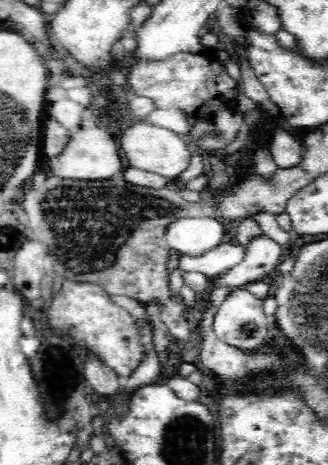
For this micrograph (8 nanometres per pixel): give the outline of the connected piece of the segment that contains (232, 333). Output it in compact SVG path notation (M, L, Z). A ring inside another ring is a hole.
M242 287L229 291L214 315L213 329L216 336L226 344L245 350L271 343L276 334L275 319L264 313L262 299Z

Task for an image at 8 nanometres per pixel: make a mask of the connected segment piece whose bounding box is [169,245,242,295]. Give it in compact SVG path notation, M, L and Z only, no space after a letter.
M236 245L219 246L212 248L200 256L181 255L177 268L172 270L170 277L170 291L172 295L184 286L183 276L186 272L200 272L206 276L216 277L226 273L234 264L242 259L242 248Z

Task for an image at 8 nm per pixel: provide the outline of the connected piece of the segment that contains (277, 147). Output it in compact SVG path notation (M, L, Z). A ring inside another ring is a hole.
M278 118L274 120L276 126L274 136L270 138L270 152L274 162L280 168L290 168L300 164L303 159L302 143L296 141L288 131L279 126Z

